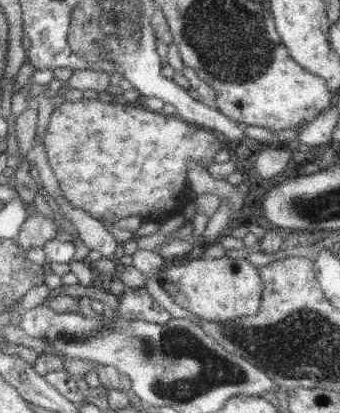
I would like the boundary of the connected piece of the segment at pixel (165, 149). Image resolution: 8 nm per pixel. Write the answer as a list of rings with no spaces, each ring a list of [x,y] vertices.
[[[81,98],[76,103],[62,102],[53,107],[49,115],[48,125],[42,140],[43,148],[46,152],[49,168],[53,171],[59,183],[63,196],[78,209],[90,214],[90,217],[100,221],[112,221],[113,224],[122,217],[130,215],[137,216],[143,220],[146,228],[155,226],[164,218],[170,218],[176,214],[181,214],[182,209],[188,201],[192,201],[194,194],[189,189],[187,182],[186,164],[200,164],[204,169],[212,163],[212,156],[221,149],[223,139],[214,131],[199,127],[176,117],[175,114],[164,114],[160,112],[147,111],[135,104],[126,104],[119,99],[112,103],[102,103],[99,100]]]

